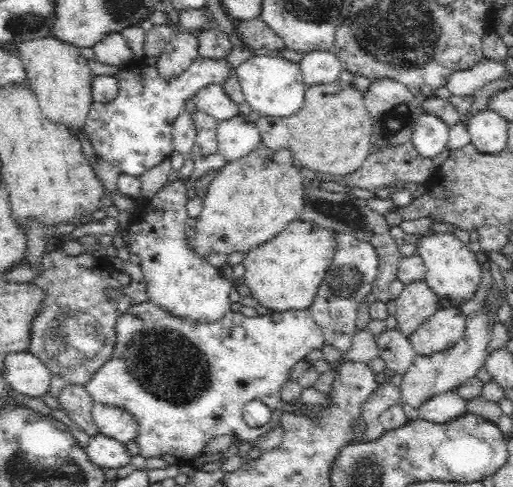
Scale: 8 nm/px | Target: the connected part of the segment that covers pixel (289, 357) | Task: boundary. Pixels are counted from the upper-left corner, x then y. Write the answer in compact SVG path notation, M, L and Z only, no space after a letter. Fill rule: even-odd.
M154 302L136 303L128 308L115 323L115 334L116 341L113 347L113 352L109 355L109 358L101 365L95 374L83 385L89 398L92 399L93 403L101 403L106 407L117 407L123 409L132 415L136 425L138 426L138 435L136 435L136 445L140 449L140 456L145 459L152 457L160 458L161 455L169 454L174 455L180 463L189 464L194 459L200 457L203 454L204 448L207 444L214 439L216 436L233 435L238 437L238 440L242 442L254 442L261 436L269 433L279 424L280 416L283 411L292 411L292 413L304 413L304 415L310 415L314 417L316 411L314 411L314 404L287 404L281 398L281 389L284 382L289 379L289 371L294 367L295 363L306 358L310 351L320 351L323 349L327 341L324 339L324 334L316 320L312 317L312 314L304 310L288 310L283 312L275 312L258 314L257 317L247 317L241 312L234 312L228 310L222 319L212 320L211 322L200 322L200 320L192 319L192 316L176 316L172 312L166 311L160 304ZM258 400L265 403L271 411L271 418L267 424L262 427L248 427L244 421L242 415L242 407L247 401Z

